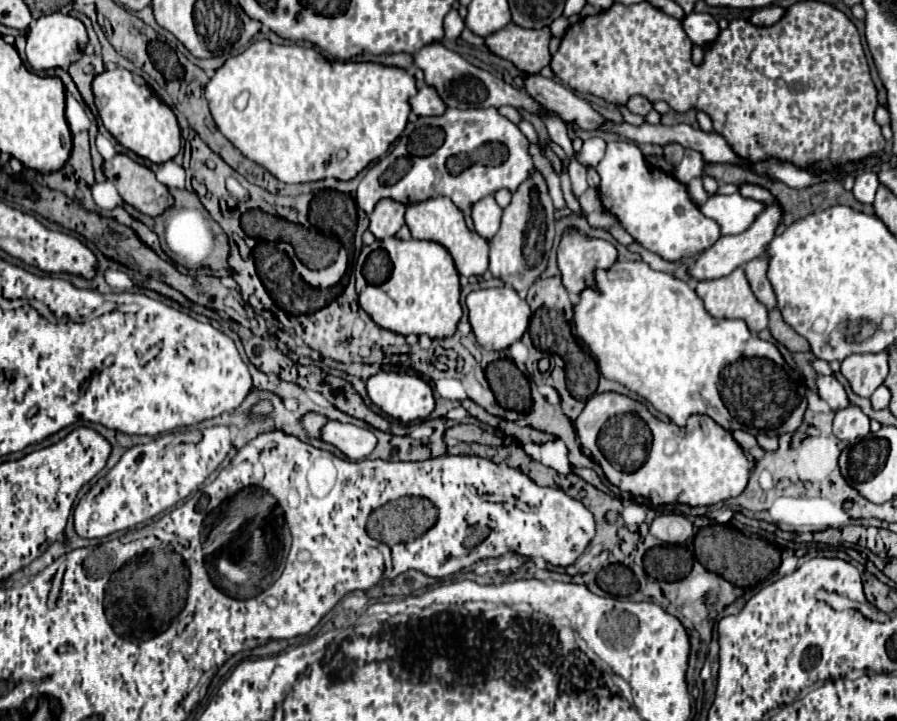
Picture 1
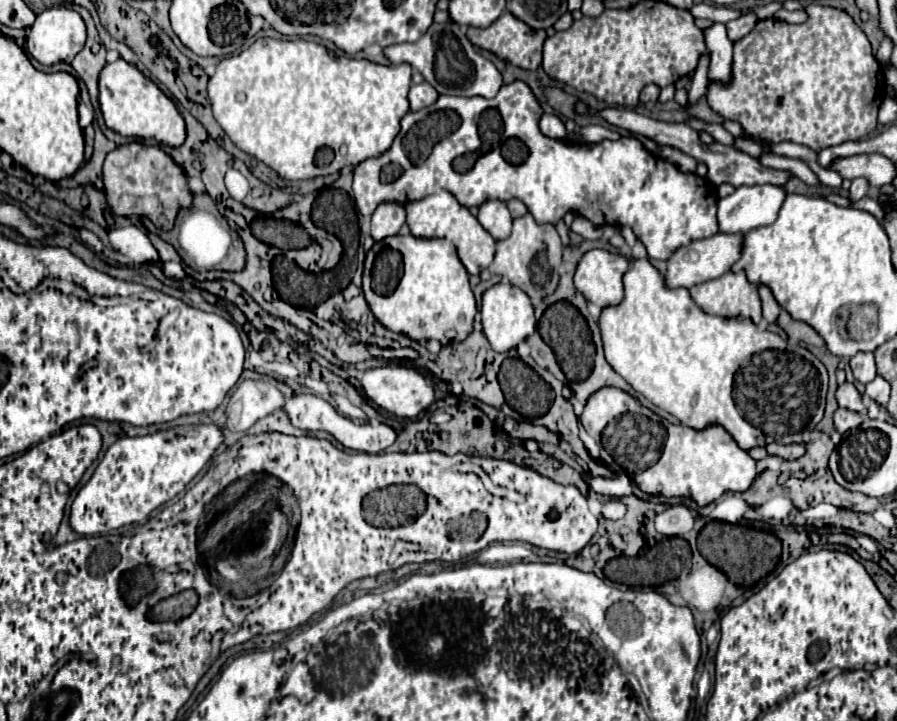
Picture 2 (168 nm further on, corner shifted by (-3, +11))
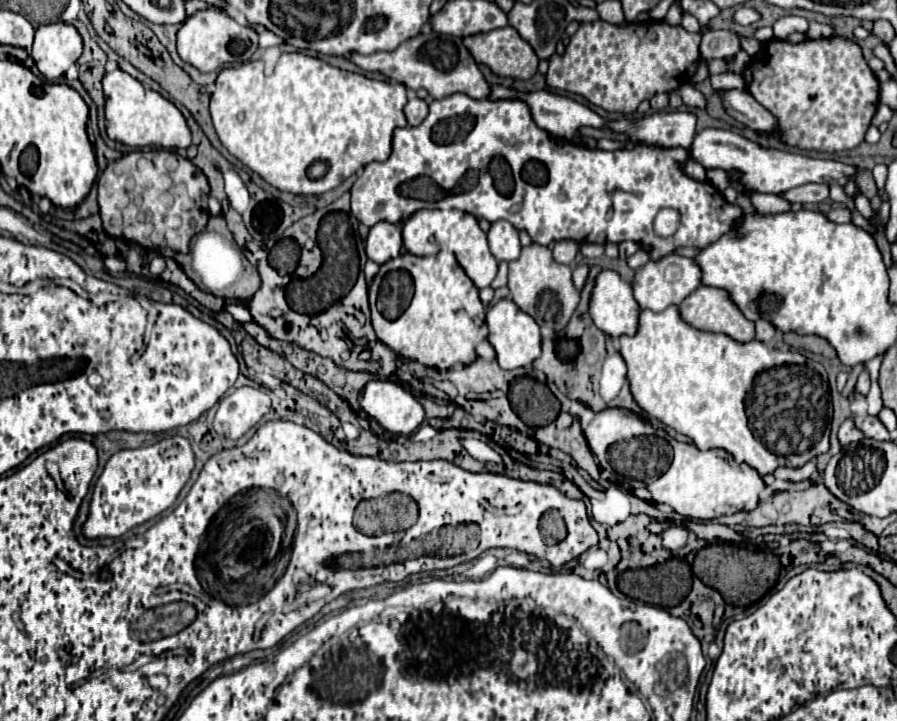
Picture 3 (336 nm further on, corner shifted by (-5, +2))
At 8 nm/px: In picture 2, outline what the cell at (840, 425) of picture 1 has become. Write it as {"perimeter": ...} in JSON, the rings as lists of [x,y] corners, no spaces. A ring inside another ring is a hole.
{"perimeter":[[[838,407],[836,413],[834,413],[834,427],[838,433],[846,433],[848,429],[854,429],[854,427],[860,427],[860,423],[864,421],[864,417],[856,411],[848,411],[844,407]]]}

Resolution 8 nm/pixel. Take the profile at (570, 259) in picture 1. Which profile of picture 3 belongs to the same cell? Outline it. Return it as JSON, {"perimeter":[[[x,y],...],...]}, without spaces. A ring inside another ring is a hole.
{"perimeter":[[[602,270],[590,298],[590,316],[608,336],[634,336],[638,330],[640,306],[632,296],[632,286],[616,272]]]}

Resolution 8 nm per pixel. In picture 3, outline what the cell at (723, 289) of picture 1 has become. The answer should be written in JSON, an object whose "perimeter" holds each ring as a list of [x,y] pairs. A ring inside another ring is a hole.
{"perimeter":[[[700,286],[682,304],[678,312],[686,324],[704,332],[720,332],[744,344],[754,340],[754,322],[746,320],[724,290]]]}

